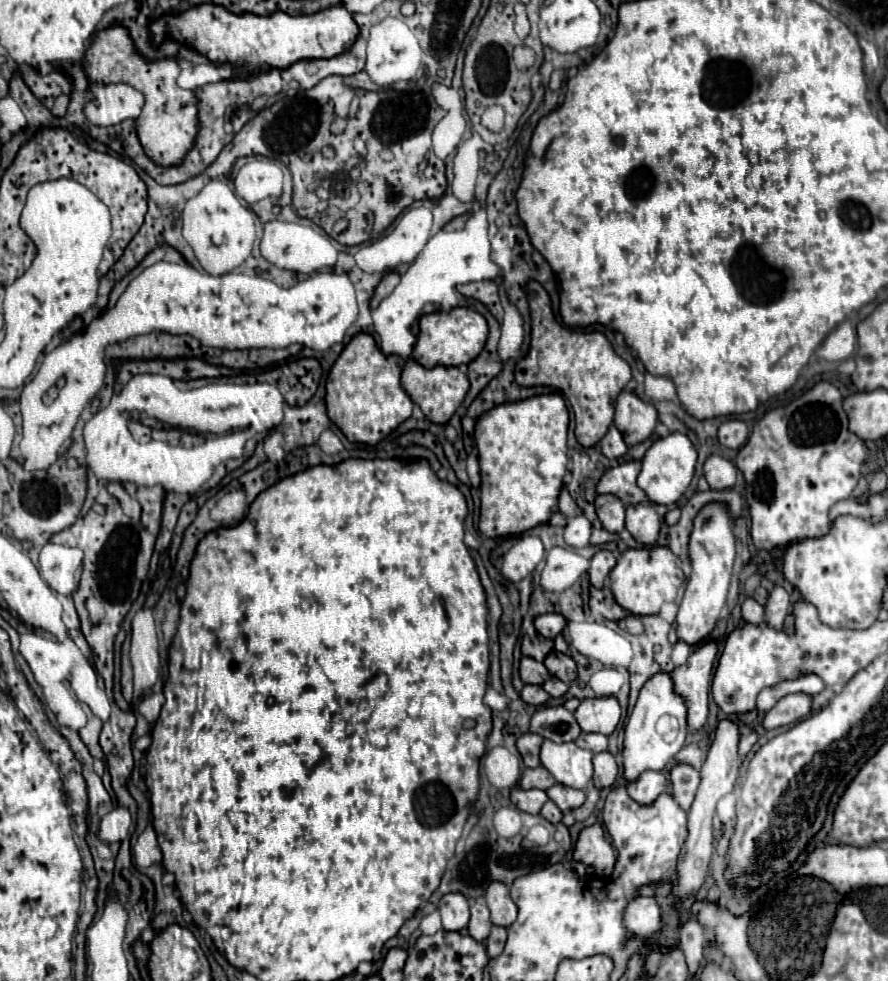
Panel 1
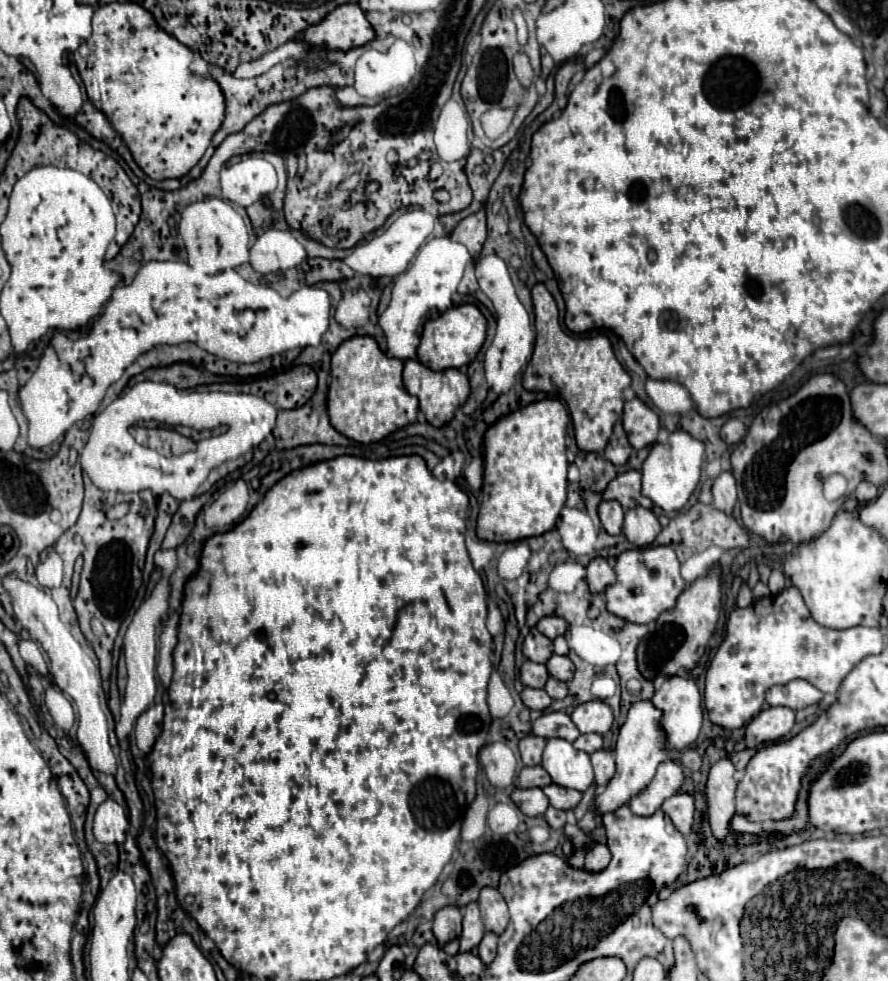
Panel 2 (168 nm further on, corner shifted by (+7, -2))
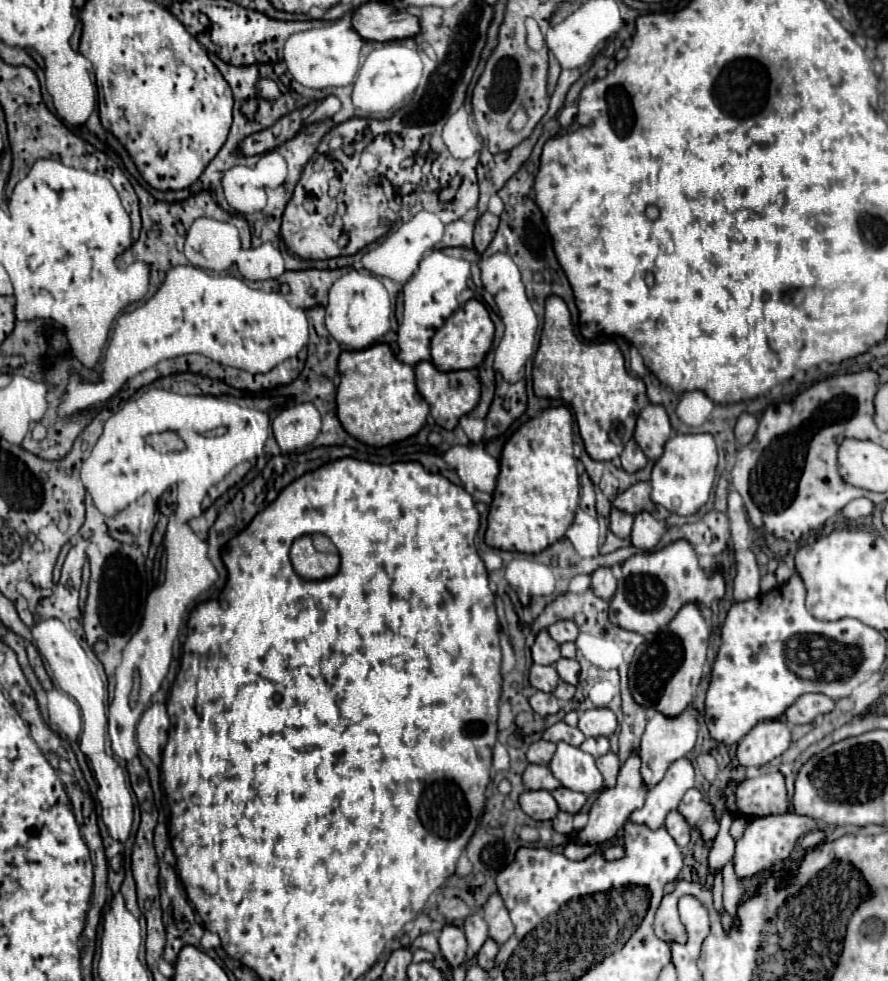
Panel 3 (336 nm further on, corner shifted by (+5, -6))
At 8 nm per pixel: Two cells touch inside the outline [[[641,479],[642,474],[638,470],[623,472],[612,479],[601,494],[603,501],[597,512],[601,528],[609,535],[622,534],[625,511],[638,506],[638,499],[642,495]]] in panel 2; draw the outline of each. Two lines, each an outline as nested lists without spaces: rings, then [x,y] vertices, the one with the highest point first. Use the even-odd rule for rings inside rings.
[[[638,470],[623,472],[610,481],[601,496],[605,501],[617,501],[624,512],[628,511],[638,506],[638,499],[642,495],[641,479],[642,474]]]
[[[601,501],[597,509],[601,528],[609,535],[621,535],[624,524],[625,512],[617,501]]]

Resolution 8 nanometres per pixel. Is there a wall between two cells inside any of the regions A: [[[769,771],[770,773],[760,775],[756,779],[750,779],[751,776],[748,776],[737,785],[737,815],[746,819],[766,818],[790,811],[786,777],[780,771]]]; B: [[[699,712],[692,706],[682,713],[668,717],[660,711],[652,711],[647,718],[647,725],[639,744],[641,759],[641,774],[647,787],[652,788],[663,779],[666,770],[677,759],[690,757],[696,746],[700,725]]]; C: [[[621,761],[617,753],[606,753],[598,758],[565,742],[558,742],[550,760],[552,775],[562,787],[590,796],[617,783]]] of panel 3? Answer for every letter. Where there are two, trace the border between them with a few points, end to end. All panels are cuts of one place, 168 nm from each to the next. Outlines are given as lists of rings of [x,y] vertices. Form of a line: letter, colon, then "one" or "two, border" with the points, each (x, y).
A: one
B: one
C: two, border (595, 758), (594, 762), (601, 774), (604, 787)

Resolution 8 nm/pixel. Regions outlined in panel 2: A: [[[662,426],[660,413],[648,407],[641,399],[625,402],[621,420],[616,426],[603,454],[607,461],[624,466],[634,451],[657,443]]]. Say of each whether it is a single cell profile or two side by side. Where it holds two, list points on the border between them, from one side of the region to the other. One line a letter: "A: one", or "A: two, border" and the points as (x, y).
A: two, border (620, 421), (629, 444), (635, 450)

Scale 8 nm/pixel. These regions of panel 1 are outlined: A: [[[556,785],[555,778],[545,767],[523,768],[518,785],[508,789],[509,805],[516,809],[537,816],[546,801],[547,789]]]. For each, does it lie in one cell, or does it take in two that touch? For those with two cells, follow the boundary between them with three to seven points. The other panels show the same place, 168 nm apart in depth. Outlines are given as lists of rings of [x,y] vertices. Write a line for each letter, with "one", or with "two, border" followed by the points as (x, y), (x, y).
A: two, border (517, 785), (525, 789), (540, 788), (546, 791)

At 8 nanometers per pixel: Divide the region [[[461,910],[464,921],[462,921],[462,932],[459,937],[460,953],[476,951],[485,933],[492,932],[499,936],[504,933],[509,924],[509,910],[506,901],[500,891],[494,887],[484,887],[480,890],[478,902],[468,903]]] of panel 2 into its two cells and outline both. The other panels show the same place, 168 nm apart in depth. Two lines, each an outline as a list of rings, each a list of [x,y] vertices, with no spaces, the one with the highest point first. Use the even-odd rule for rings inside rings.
[[[484,887],[480,890],[478,906],[487,932],[499,936],[509,924],[509,910],[497,888]]]
[[[478,902],[468,903],[461,910],[464,921],[462,921],[462,932],[459,937],[459,952],[473,952],[477,950],[487,929],[482,920]]]

